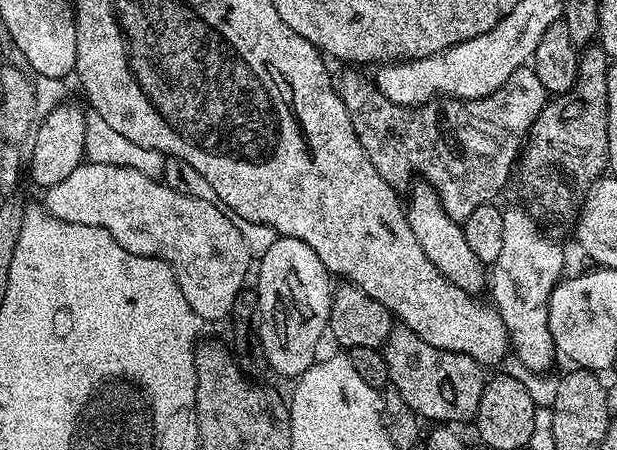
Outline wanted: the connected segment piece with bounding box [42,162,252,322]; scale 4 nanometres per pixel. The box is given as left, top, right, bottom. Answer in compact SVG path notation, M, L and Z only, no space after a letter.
M85 162L63 182L58 182L58 186L43 193L42 208L55 220L105 228L116 239L118 246L130 254L165 260L174 270L178 286L182 286L182 294L186 297L186 302L190 302L190 310L194 310L201 321L220 320L223 316L225 319L231 313L234 298L246 286L247 280L244 279L248 276L248 263L252 260L248 244L240 233L241 225L219 203L211 199L203 200L200 196L187 196L166 183L163 179L147 177L126 166Z

